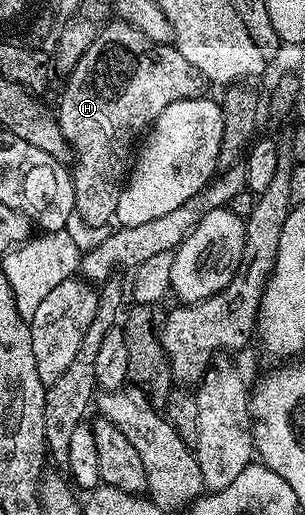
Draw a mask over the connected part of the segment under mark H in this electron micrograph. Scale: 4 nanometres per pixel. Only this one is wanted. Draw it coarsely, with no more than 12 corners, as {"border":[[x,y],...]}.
{"border":[[112,20],[67,75],[58,121],[75,213],[116,217],[128,149],[205,93],[182,52]]}

